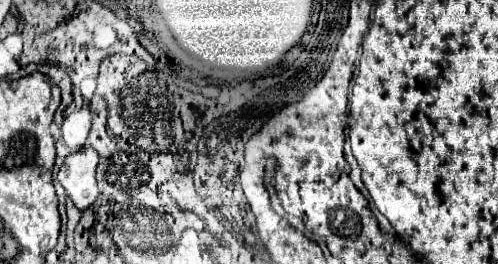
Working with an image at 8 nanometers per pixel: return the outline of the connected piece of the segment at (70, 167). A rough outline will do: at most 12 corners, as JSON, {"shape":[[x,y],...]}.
{"shape":[[80,148],[64,158],[58,182],[78,210],[98,196],[98,154]]}

